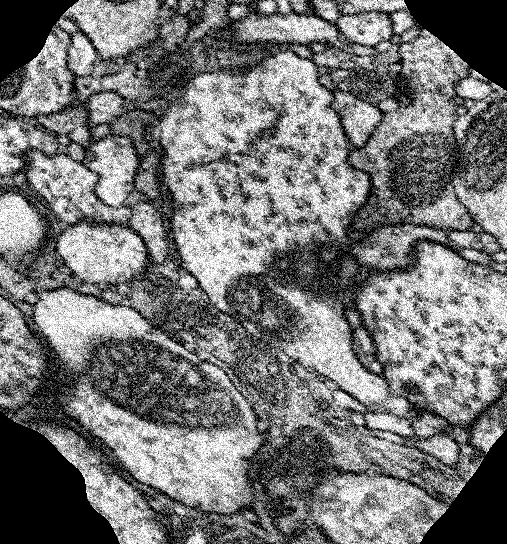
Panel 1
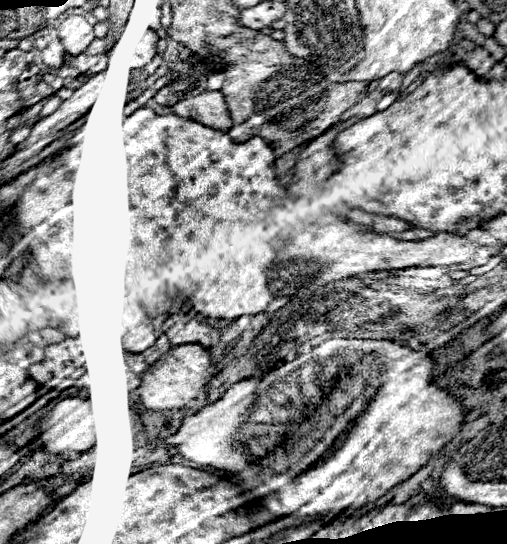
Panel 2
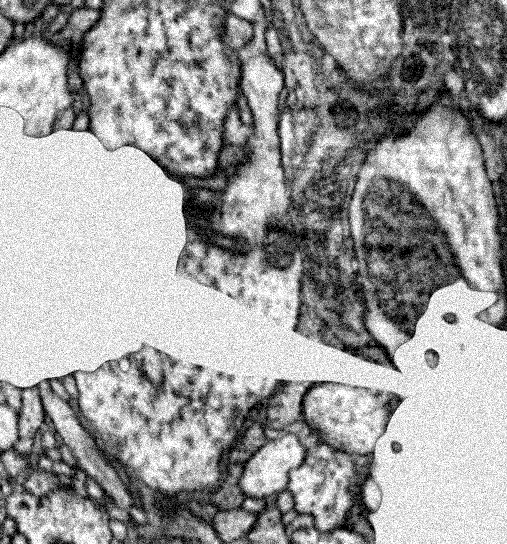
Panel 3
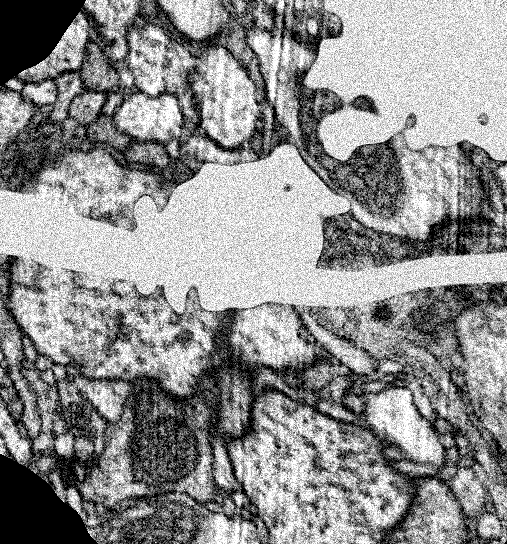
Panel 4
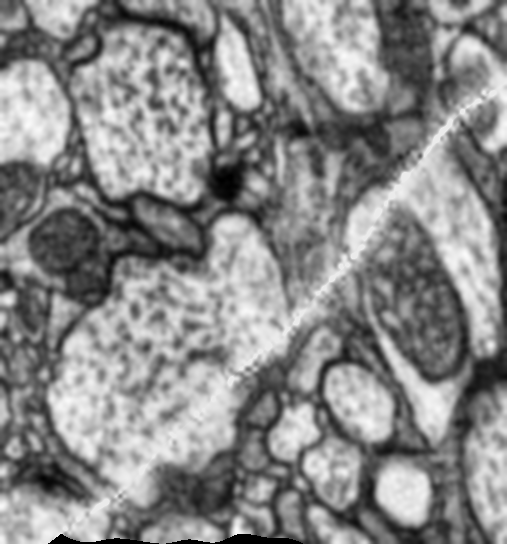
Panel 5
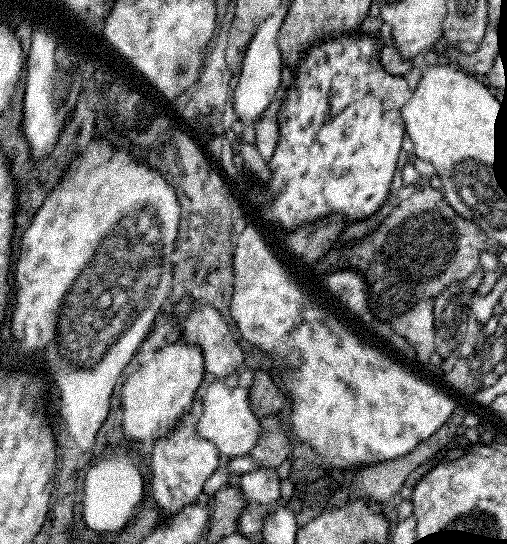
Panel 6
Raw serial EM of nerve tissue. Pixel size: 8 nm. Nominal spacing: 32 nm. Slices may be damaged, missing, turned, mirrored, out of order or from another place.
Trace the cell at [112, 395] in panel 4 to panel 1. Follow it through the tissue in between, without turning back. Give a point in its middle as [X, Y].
[358, 120]

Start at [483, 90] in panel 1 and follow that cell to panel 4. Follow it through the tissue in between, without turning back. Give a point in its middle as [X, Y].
[74, 499]

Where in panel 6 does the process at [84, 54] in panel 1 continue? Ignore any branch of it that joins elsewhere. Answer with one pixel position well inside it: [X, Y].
[278, 527]

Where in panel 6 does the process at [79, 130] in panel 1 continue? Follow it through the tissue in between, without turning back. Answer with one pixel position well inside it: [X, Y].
[227, 503]

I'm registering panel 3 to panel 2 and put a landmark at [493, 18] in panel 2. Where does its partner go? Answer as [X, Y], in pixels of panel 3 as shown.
[43, 3]

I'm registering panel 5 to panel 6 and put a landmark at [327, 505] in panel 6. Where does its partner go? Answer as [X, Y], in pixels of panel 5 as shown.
[200, 510]

